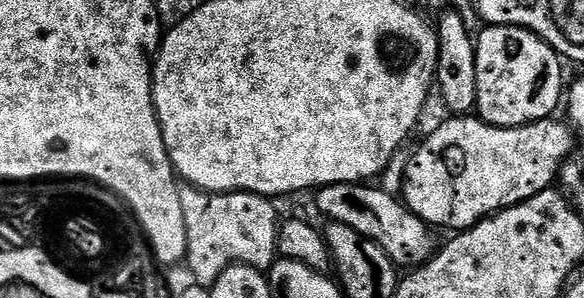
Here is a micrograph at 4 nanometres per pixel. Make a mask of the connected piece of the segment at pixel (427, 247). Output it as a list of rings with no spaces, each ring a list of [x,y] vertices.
[[[366,183],[358,184],[330,184],[327,188],[320,188],[314,193],[315,204],[328,221],[349,226],[357,234],[369,238],[396,266],[418,266],[427,263],[433,255],[429,226],[419,216],[414,216],[408,210],[402,199],[385,191],[382,186],[367,188]]]

